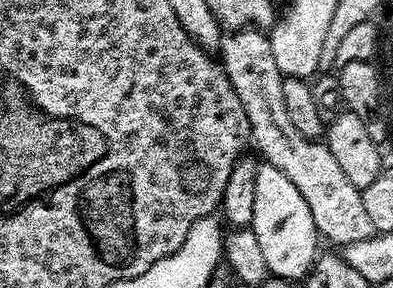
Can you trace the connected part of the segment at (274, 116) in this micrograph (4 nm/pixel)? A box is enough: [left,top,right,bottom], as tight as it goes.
[218,26,377,246]

